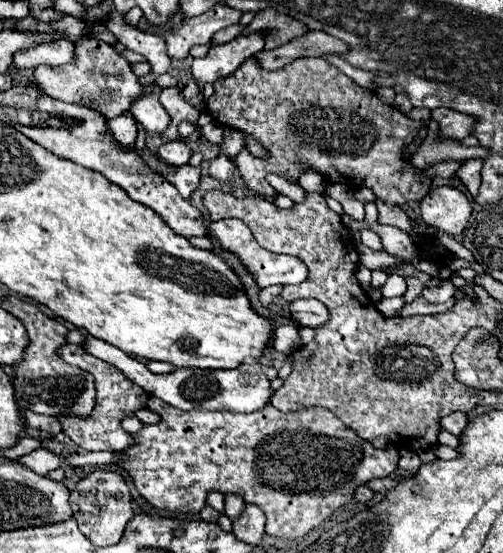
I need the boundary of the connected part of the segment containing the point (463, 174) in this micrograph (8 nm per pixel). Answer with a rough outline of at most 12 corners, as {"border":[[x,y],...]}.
{"border":[[482,158],[466,160],[456,176],[476,196],[482,182]]}

